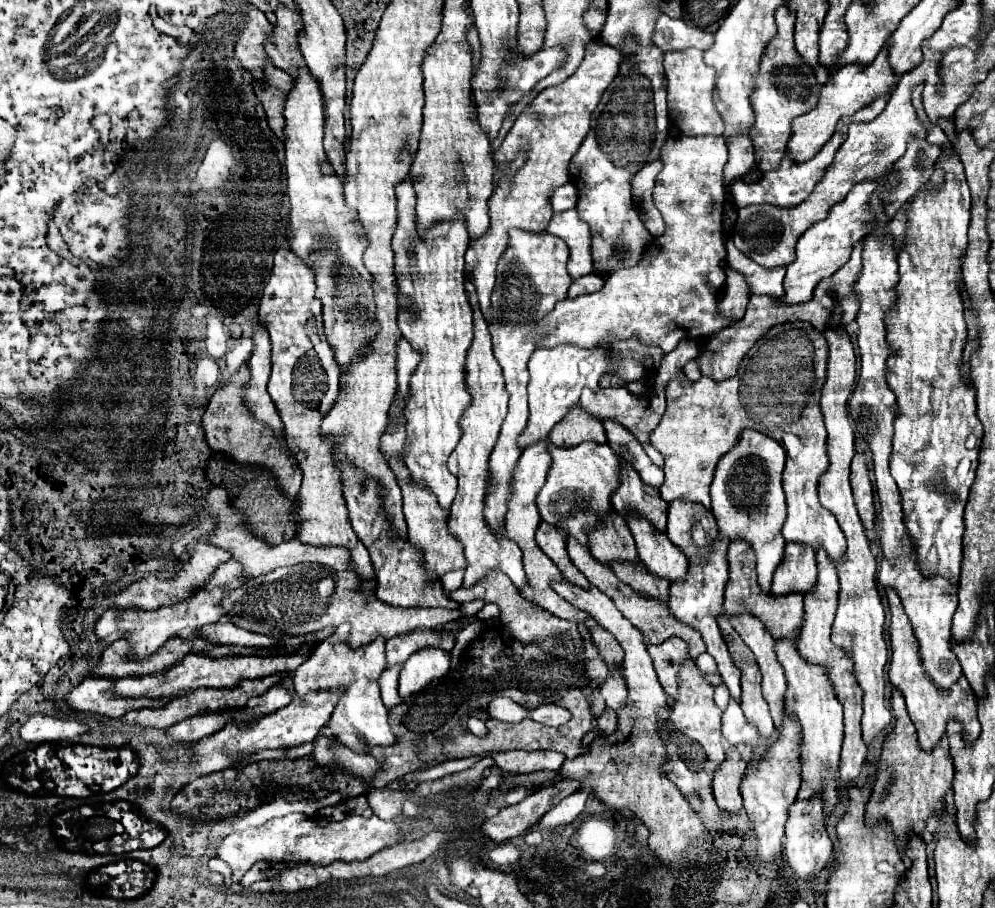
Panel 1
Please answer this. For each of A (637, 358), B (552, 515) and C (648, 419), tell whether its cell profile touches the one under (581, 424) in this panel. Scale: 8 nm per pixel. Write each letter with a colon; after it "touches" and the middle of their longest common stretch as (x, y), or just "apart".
A: touches (561, 419)
B: touches (577, 443)
C: touches (588, 412)

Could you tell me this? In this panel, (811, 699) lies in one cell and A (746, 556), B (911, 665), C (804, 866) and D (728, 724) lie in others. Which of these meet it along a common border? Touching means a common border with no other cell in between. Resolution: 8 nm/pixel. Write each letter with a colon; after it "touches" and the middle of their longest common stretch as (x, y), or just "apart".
A: touches (786, 637)
B: apart
C: touches (812, 798)
D: apart

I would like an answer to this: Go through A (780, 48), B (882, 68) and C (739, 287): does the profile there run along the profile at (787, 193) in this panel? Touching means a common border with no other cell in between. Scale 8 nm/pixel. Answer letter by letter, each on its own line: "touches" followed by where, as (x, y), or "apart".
A: touches (777, 165)
B: touches (834, 131)
C: apart

